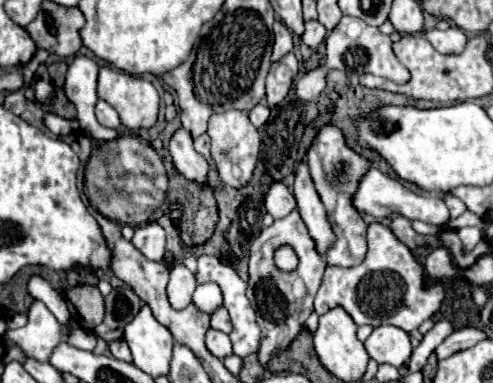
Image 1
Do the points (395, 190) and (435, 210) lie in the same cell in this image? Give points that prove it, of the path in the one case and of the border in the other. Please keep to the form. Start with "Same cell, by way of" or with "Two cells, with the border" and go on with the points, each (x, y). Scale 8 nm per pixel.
Same cell, by way of (413, 200)

